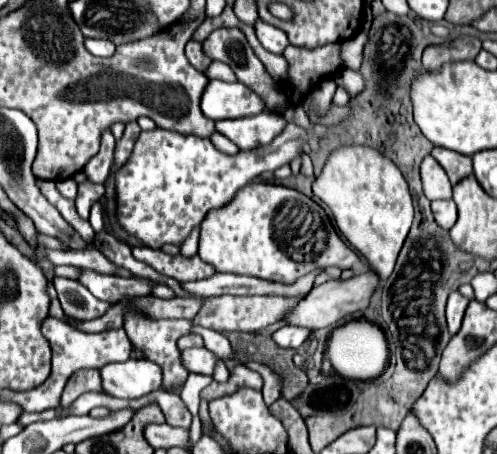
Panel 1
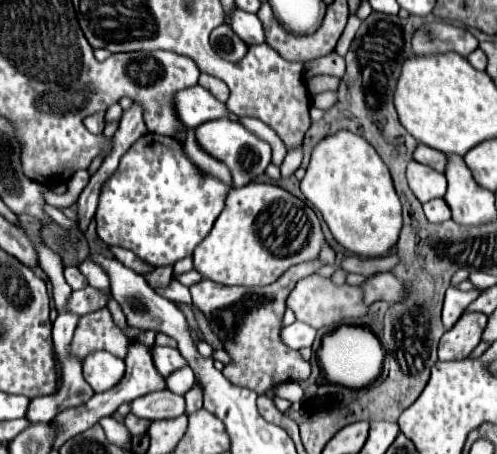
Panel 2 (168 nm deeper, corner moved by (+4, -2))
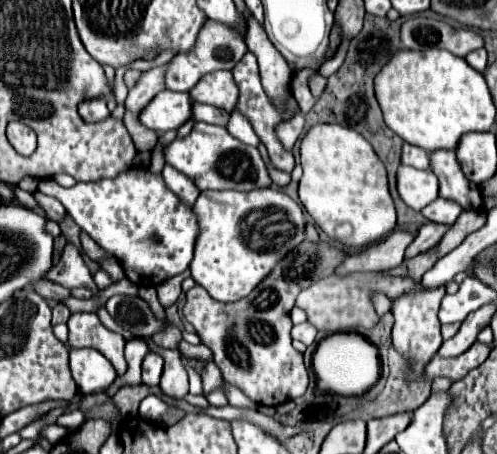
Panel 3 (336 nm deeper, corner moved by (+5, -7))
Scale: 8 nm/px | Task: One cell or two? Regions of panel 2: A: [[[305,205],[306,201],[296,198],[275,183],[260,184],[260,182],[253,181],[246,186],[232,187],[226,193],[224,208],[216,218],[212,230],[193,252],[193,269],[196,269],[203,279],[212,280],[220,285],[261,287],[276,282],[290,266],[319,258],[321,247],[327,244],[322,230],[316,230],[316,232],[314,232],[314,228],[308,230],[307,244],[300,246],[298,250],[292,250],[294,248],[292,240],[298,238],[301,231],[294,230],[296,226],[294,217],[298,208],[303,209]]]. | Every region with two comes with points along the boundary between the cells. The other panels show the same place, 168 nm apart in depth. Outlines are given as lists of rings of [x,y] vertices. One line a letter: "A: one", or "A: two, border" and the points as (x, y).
A: one

